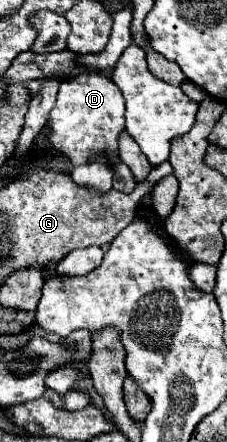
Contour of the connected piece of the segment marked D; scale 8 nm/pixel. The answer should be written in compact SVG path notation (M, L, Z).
M82 71L74 79L66 79L58 89L56 107L50 113L50 141L74 165L98 161L114 165L118 157L118 135L124 129L122 91L112 79L98 71Z

